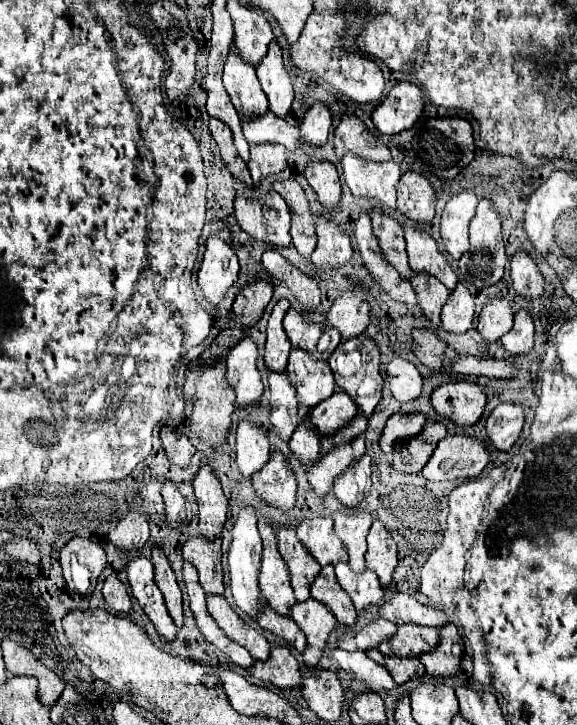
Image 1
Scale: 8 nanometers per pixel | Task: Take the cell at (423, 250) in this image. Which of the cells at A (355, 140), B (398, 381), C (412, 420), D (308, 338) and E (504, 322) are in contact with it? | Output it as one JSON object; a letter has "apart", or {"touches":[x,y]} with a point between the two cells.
{"A":"apart","B":"apart","C":"apart","D":"apart","E":"apart"}

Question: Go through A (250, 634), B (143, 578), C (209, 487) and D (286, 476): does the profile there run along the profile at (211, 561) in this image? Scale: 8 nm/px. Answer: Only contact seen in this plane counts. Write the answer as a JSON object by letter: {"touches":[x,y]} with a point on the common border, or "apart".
{"A":{"touches":[215,594]},"B":"apart","C":{"touches":[206,538]},"D":"apart"}

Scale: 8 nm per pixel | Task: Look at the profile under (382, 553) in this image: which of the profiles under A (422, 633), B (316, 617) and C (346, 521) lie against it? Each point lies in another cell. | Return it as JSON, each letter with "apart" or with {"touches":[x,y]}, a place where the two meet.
{"A":"apart","B":"apart","C":{"touches":[366,545]}}

